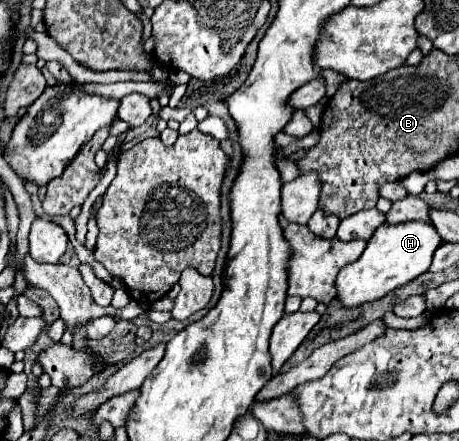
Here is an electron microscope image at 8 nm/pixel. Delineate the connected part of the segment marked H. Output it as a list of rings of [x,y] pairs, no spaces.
[[[421,221],[399,223],[399,225],[383,223],[367,241],[367,249],[363,251],[363,255],[349,267],[341,269],[337,277],[337,297],[345,307],[359,307],[361,303],[385,297],[389,291],[425,273],[431,265],[435,249],[441,243],[443,239],[431,223],[421,223]]]

